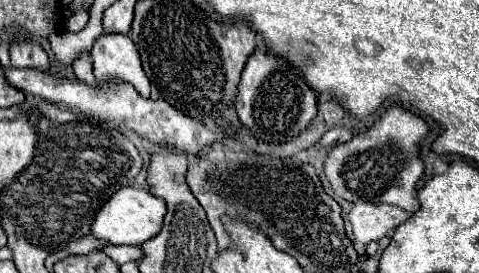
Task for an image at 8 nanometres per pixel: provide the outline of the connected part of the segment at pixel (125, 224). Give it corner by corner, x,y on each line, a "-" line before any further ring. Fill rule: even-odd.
122,187
118,189
98,211
92,227
90,227
90,235
102,241
108,241
112,245
142,245
144,241
152,239
162,225
166,213
166,205
164,201
160,201
158,197
154,197
148,189
138,189
138,187

